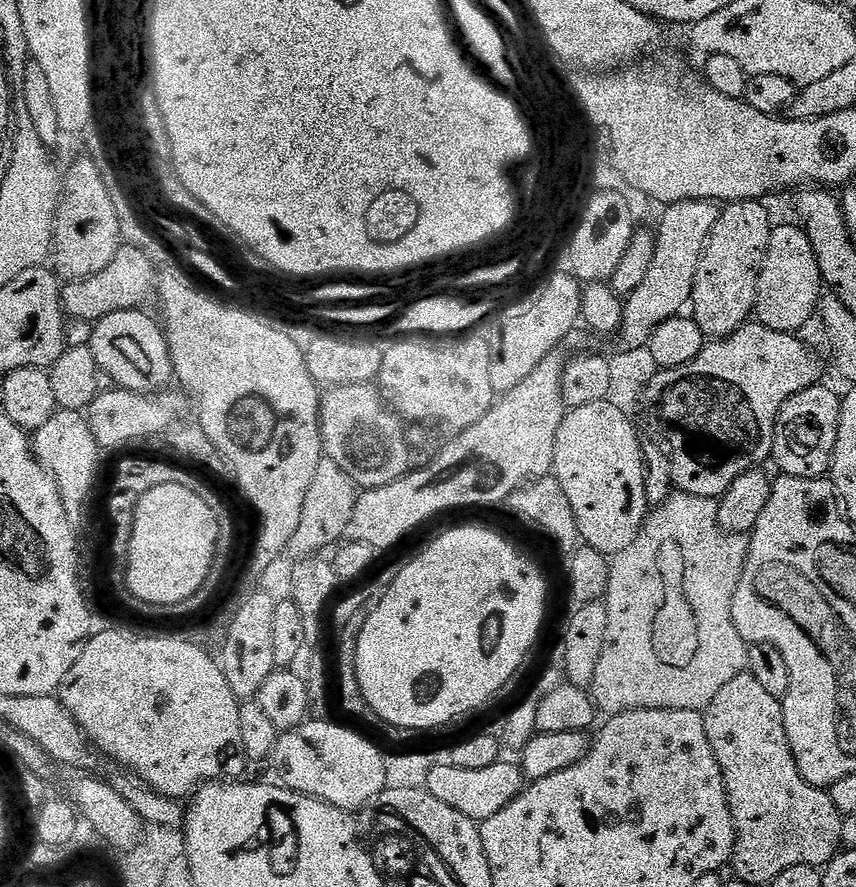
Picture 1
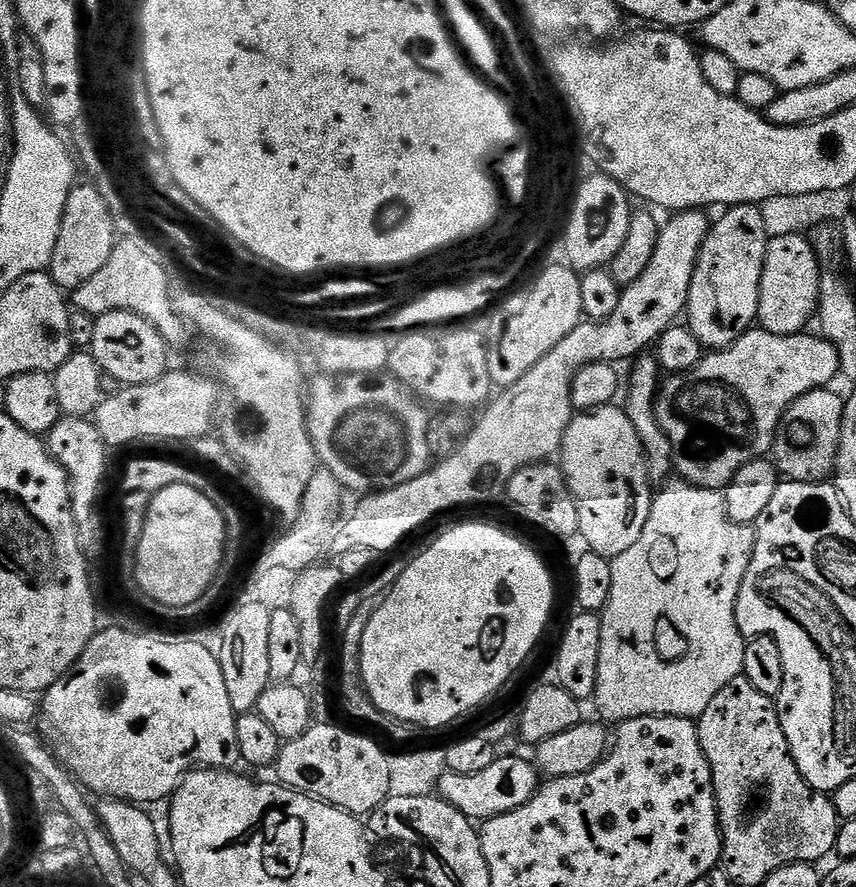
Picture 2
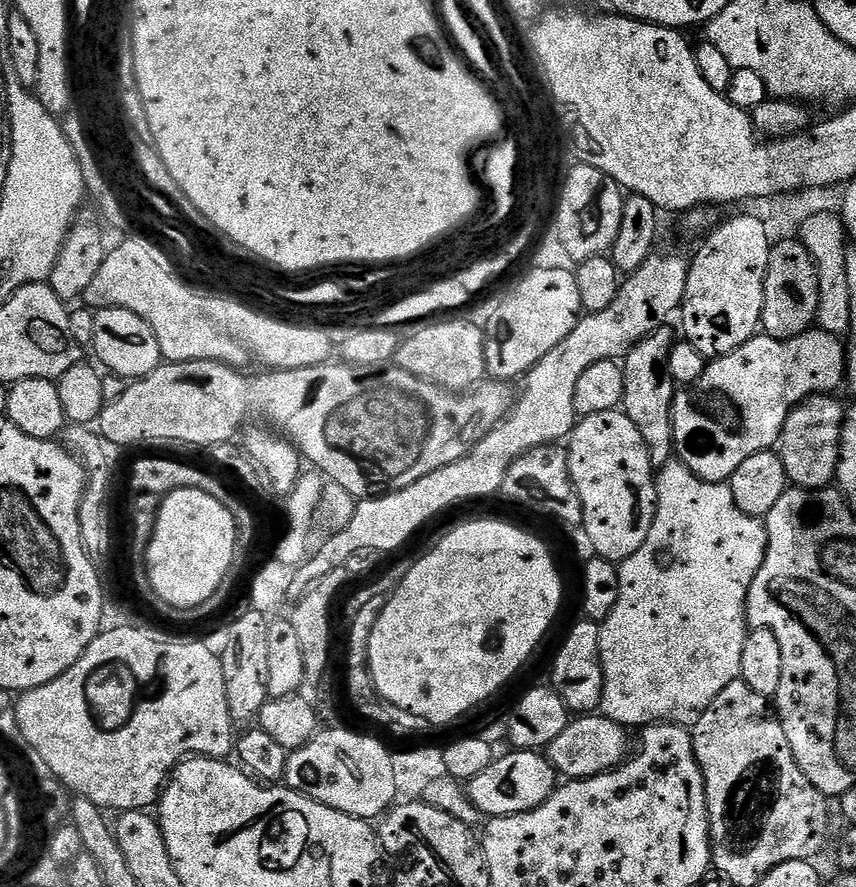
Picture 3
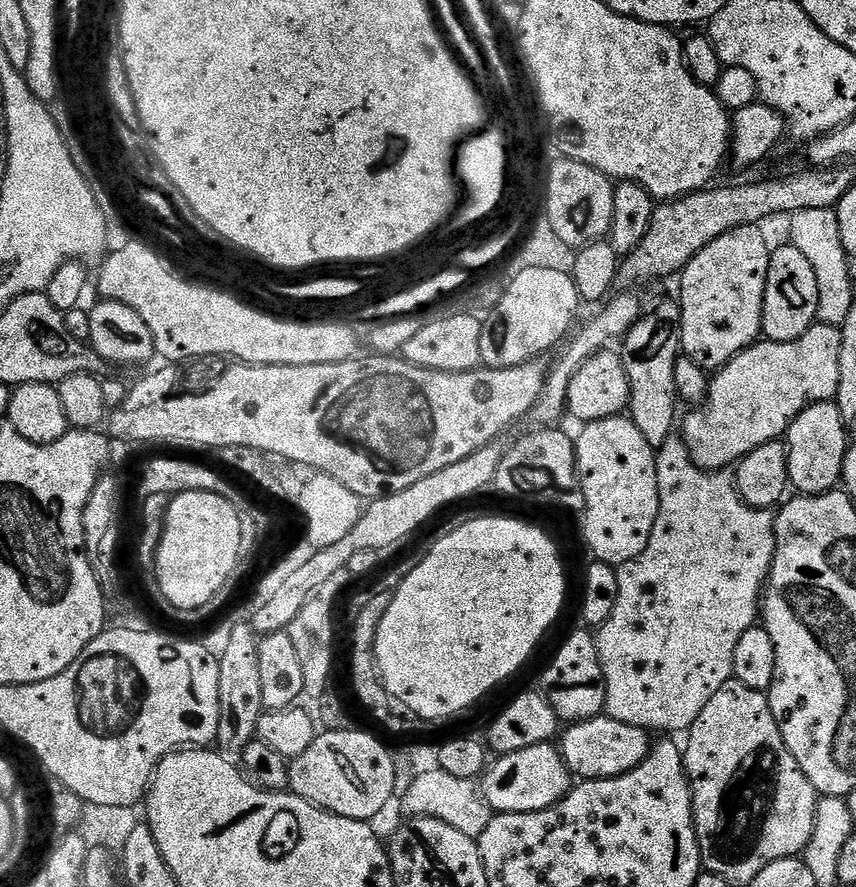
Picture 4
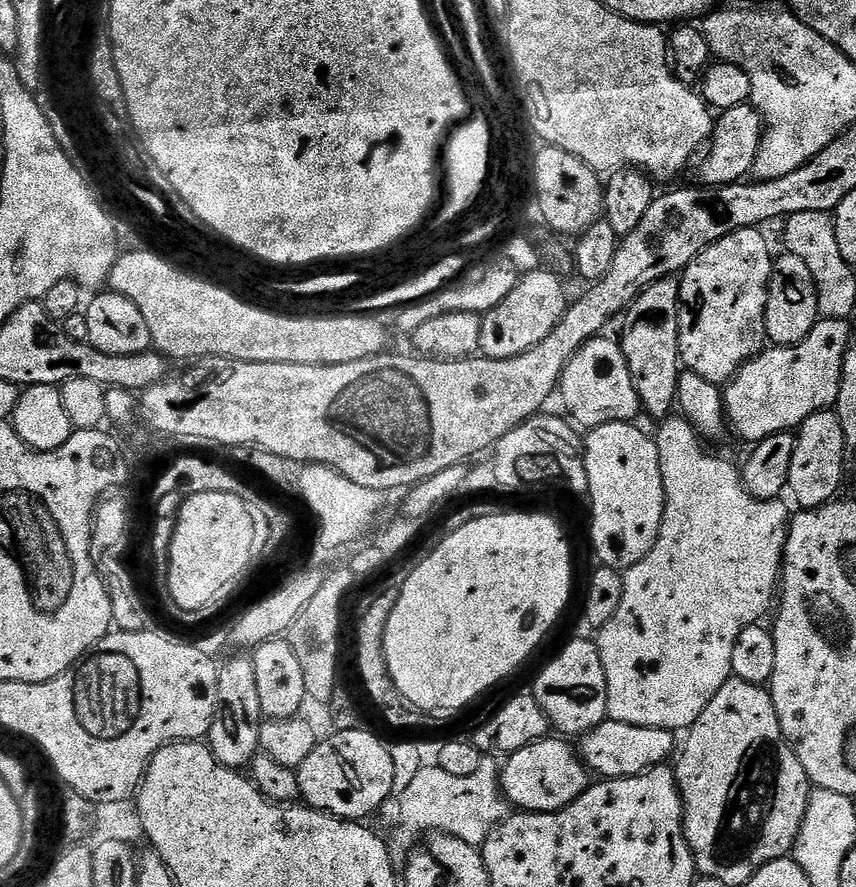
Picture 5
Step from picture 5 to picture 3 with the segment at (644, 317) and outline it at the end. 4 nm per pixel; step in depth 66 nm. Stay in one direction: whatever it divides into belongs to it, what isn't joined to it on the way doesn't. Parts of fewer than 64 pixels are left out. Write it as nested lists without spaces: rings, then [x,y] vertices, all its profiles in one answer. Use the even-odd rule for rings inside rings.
[[[671,327],[655,328],[642,342],[629,350],[622,361],[624,370],[624,399],[622,410],[638,426],[642,442],[646,442],[653,469],[660,469],[667,460],[673,459],[672,446],[672,399],[676,397],[678,385],[668,372],[674,337]]]

